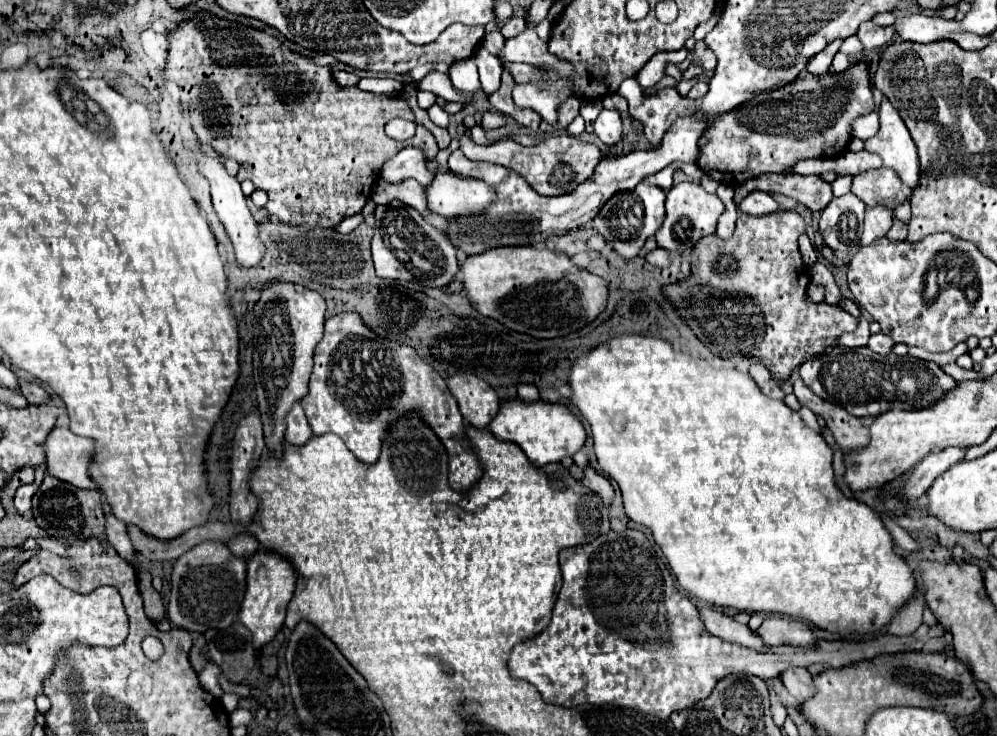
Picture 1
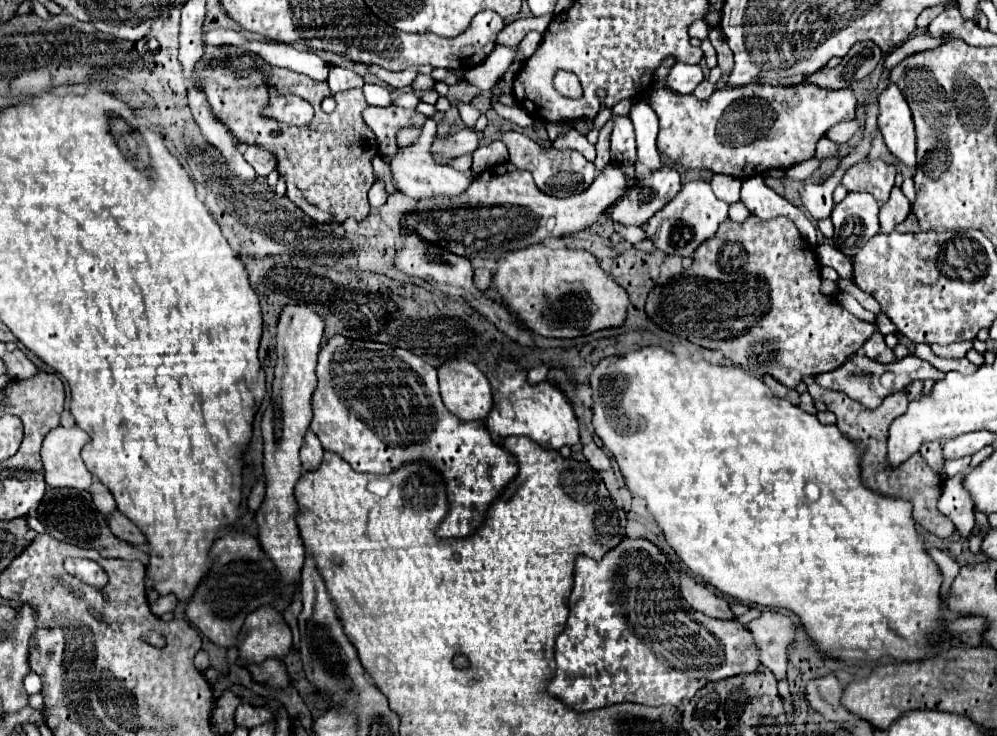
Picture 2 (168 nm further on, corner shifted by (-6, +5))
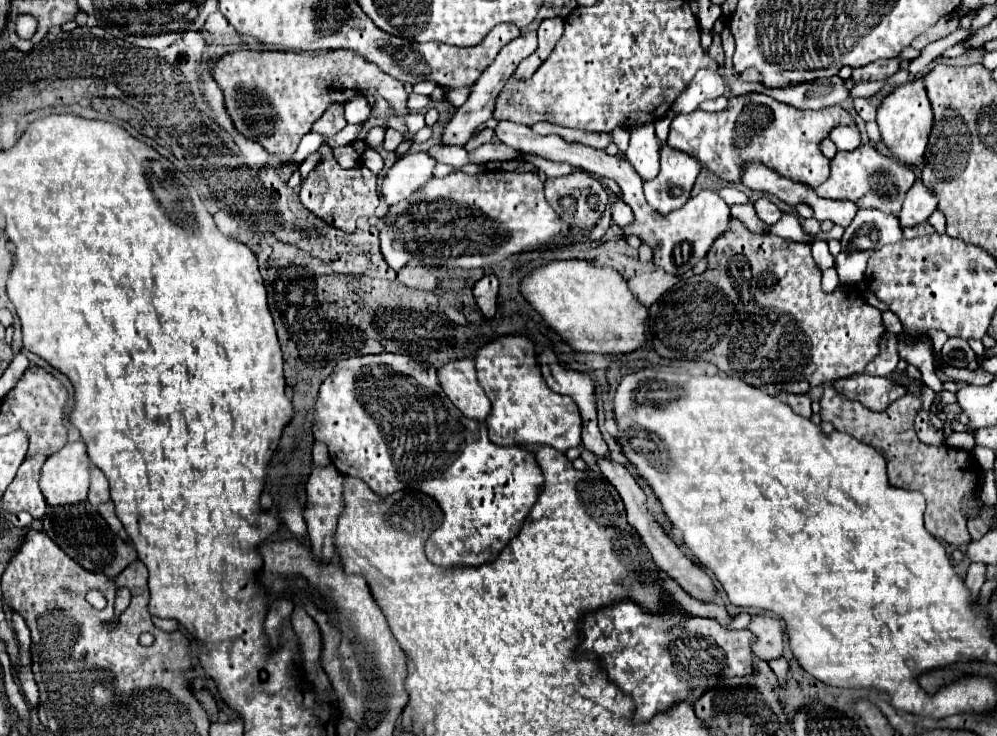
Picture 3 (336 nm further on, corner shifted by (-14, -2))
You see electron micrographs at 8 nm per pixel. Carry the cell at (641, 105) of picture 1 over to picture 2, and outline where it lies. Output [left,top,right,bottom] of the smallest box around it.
[644,84,856,178]

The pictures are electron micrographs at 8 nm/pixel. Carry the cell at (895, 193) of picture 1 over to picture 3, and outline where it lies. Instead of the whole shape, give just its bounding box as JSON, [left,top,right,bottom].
[814,145,916,215]

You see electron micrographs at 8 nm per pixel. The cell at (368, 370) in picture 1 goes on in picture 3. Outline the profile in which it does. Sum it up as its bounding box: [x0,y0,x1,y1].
[314,353,542,567]

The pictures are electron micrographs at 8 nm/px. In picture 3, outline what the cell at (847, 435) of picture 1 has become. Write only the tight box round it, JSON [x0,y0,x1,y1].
[820,385,980,545]

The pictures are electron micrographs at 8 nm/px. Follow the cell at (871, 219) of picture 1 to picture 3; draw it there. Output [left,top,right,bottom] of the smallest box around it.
[898,179,938,229]

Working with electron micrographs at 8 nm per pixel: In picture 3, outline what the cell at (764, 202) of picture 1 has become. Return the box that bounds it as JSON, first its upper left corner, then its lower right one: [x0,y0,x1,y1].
[754,199,784,225]

